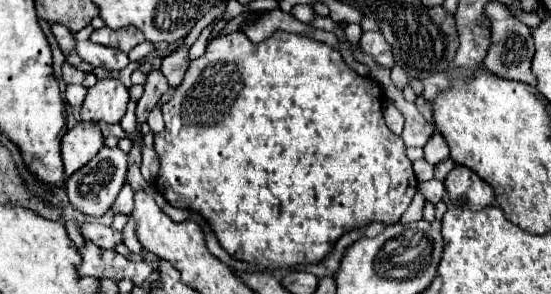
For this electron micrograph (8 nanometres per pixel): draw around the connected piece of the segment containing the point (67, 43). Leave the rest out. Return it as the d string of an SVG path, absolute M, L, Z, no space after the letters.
M58 23L52 25L52 33L54 33L54 37L56 37L56 41L58 41L60 49L62 49L62 53L68 57L74 51L74 35L64 25L58 25Z

